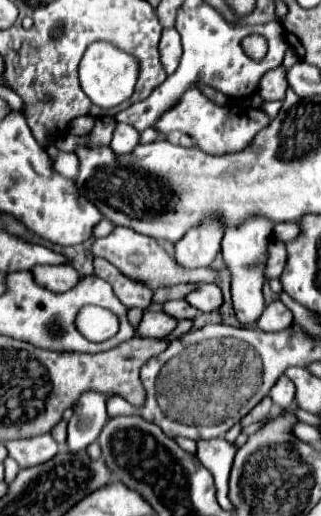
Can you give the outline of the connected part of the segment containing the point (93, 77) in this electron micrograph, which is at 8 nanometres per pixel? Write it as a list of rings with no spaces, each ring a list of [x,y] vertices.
[[[94,41],[92,45],[88,45],[80,61],[80,85],[84,93],[94,101],[94,105],[102,109],[110,109],[130,99],[130,95],[134,93],[138,71],[140,71],[138,61],[130,57],[130,53],[116,49],[116,45],[112,45],[110,41]]]

